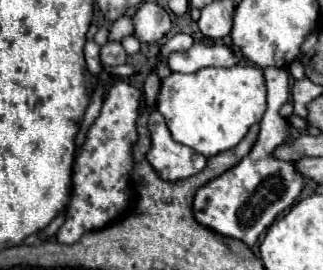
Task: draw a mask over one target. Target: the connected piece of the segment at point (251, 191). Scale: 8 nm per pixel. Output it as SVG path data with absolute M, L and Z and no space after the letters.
M266 68L264 76L268 86L268 110L260 122L262 132L254 148L246 158L242 158L240 164L236 164L222 176L210 180L194 196L194 216L202 226L226 238L240 240L246 246L254 246L260 234L276 220L280 212L284 212L288 206L296 202L296 198L304 188L304 178L296 170L294 162L284 162L274 158L274 150L278 146L284 146L290 140L288 120L280 116L280 108L288 100L288 92L290 92L288 88L290 74L284 68L282 70Z

